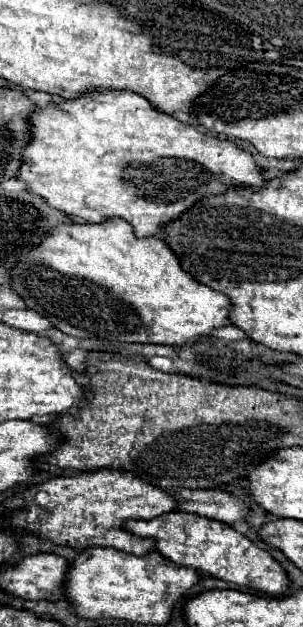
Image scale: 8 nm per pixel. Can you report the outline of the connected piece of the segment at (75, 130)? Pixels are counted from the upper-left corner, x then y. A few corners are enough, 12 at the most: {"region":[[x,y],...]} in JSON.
{"region":[[130,91],[36,107],[16,179],[160,235],[262,187],[248,151]]}

